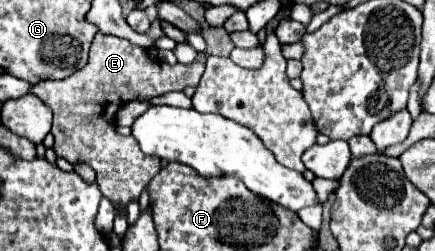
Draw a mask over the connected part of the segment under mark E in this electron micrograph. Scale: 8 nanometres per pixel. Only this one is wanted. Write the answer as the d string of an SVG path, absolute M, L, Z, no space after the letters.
M98 33L92 41L90 59L84 69L76 71L68 79L44 80L34 85L36 91L32 93L54 113L52 135L56 139L56 155L70 163L88 163L96 171L96 183L104 197L108 197L114 207L124 209L130 199L140 197L142 187L160 171L160 159L144 155L138 143L132 143L134 139L122 137L114 131L114 115L120 109L120 101L126 103L132 99L156 97L168 91L182 91L188 85L198 85L206 57L206 53L198 53L198 59L190 65L168 65L150 59L142 47L136 47L126 39Z

